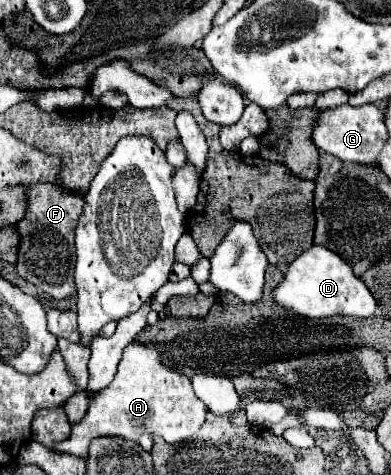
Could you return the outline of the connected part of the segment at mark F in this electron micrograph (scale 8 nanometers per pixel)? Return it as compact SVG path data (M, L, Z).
M34 184L28 188L28 212L26 218L16 226L20 232L18 248L18 274L50 294L56 300L64 300L76 292L74 286L74 228L82 214L84 198L74 192L60 190L52 184Z

